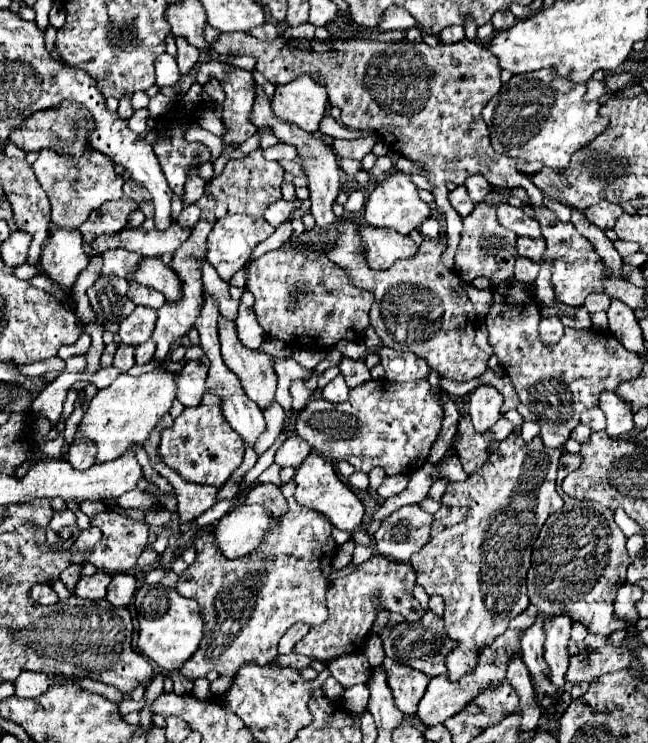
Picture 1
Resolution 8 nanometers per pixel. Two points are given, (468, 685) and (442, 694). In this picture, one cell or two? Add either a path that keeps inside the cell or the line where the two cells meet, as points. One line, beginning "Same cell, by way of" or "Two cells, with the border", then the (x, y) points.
Same cell, by way of (458, 698)

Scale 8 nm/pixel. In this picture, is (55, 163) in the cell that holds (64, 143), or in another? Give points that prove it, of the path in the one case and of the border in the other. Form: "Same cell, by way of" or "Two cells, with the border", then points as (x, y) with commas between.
Two cells, with the border (38, 153), (42, 149), (52, 148), (66, 158), (79, 159), (84, 155), (85, 148), (88, 145)

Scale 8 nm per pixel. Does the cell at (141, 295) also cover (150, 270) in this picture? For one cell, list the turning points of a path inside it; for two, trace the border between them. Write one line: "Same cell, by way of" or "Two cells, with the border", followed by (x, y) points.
Two cells, with the border (129, 281), (138, 282), (153, 288), (153, 290), (157, 290), (157, 292), (161, 292), (165, 296), (166, 301)

